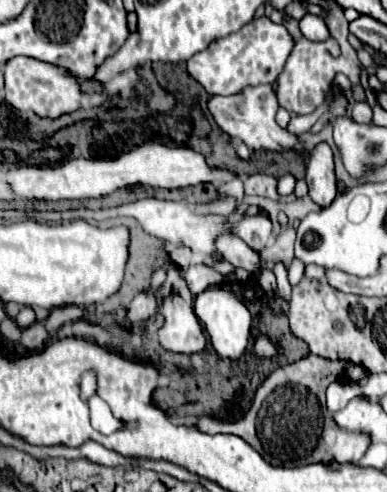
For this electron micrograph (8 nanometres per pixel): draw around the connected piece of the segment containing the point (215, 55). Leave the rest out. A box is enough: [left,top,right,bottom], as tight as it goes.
[187,16,295,94]

